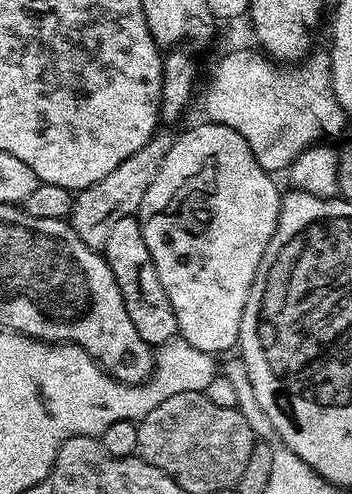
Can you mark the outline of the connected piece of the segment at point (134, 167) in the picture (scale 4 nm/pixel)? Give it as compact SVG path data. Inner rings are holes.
M157 131L155 136L148 139L146 146L142 146L142 150L134 150L134 154L130 154L118 170L110 170L102 182L94 182L94 186L81 188L75 193L70 223L74 234L78 234L86 246L102 250L106 246L106 238L110 238L110 230L114 230L114 222L122 222L122 218L139 213L142 198L146 190L150 190L150 182L154 182L166 154L170 154L174 136L168 132L171 131Z

